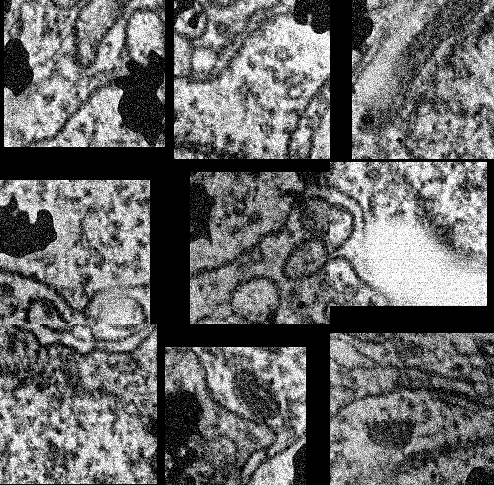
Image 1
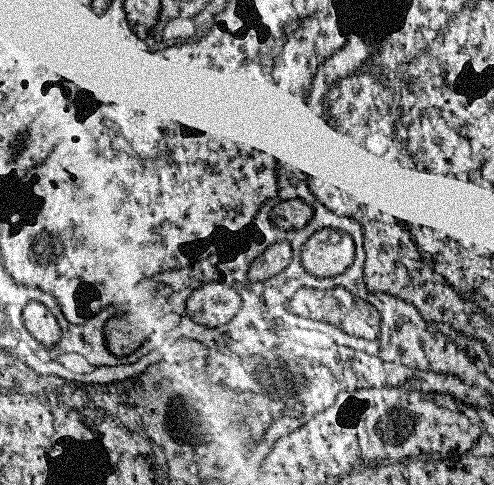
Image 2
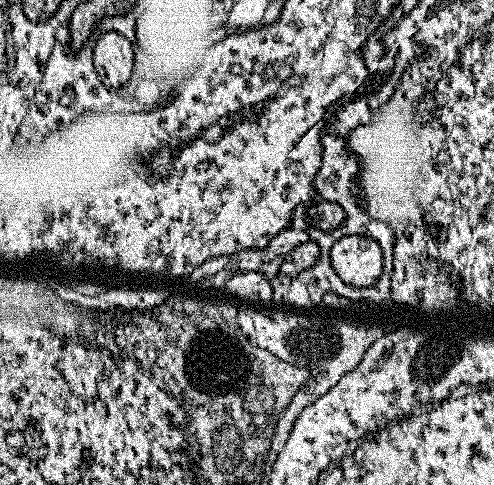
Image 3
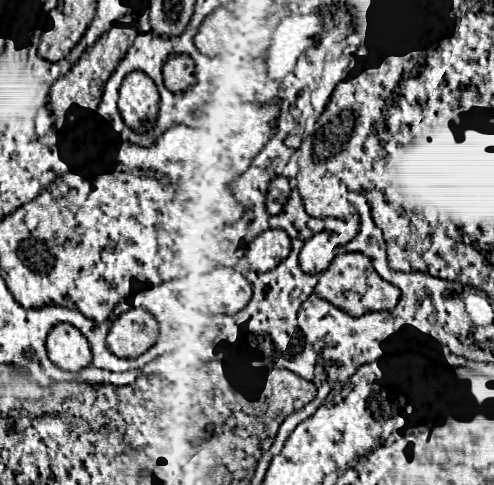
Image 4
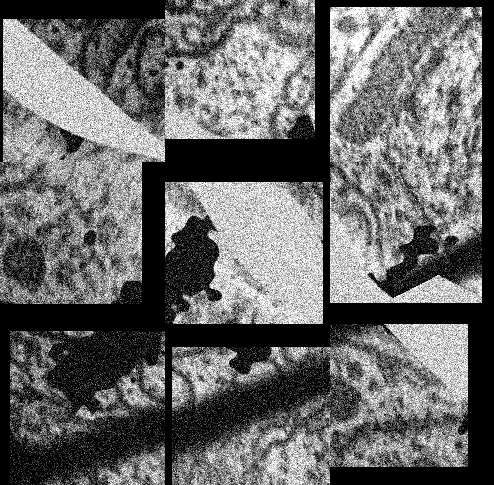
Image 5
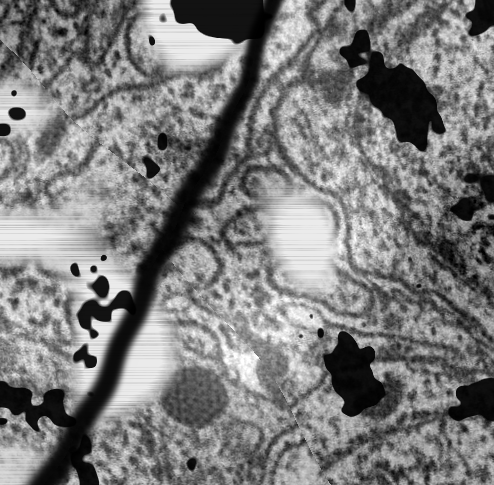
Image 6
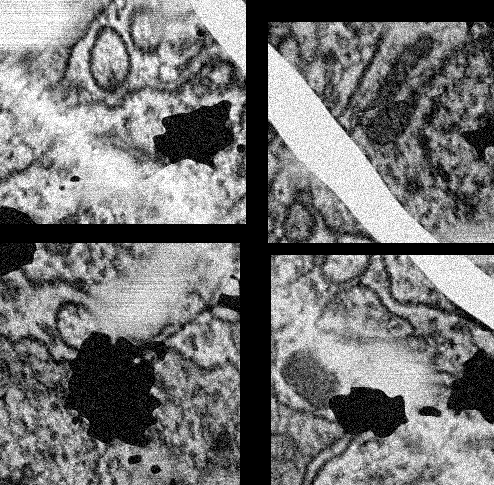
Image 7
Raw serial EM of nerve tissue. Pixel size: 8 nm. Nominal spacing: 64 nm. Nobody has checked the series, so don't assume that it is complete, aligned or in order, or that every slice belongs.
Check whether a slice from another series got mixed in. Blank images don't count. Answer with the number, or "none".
none

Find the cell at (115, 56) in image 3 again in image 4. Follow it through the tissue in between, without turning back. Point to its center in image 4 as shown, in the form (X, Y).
(139, 99)

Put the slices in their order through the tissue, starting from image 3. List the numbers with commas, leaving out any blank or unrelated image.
3, 2, 6, 1, 5, 7, 4

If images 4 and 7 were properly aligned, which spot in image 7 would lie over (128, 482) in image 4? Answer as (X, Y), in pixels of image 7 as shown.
(146, 463)

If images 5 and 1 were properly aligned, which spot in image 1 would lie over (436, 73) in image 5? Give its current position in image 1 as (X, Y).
(449, 69)

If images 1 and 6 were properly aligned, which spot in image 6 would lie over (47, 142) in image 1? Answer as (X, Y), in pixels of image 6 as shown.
(74, 179)

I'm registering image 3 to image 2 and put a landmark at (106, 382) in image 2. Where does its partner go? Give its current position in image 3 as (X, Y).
(129, 312)

